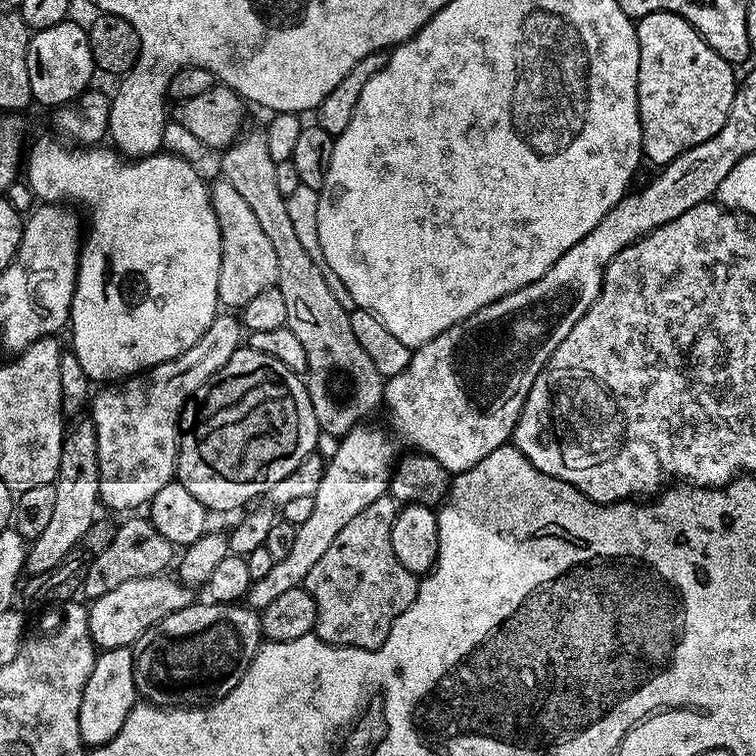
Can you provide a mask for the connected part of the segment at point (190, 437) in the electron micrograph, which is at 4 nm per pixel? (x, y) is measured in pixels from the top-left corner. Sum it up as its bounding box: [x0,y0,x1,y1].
[175,346,322,514]

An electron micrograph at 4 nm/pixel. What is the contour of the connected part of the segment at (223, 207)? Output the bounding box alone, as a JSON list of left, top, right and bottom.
[211,178,278,310]

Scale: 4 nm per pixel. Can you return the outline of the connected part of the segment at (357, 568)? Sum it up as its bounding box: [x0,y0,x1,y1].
[303,494,418,648]

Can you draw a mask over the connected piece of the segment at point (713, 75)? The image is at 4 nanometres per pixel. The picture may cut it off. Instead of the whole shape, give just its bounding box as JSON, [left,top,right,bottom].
[635,12,738,166]

